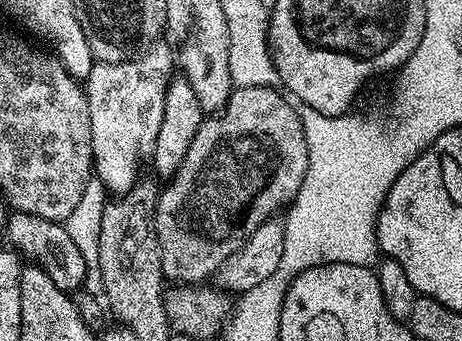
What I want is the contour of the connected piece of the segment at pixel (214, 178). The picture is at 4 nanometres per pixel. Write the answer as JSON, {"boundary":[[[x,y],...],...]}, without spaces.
{"boundary":[[[263,86],[262,88],[235,87],[228,98],[228,103],[224,105],[224,109],[205,117],[204,121],[200,123],[198,132],[194,132],[194,140],[190,140],[190,148],[186,148],[186,156],[182,156],[182,164],[172,174],[171,178],[163,183],[162,189],[157,193],[156,239],[160,249],[160,270],[164,273],[165,279],[172,284],[207,283],[211,279],[212,273],[222,264],[222,260],[226,260],[226,256],[238,252],[238,248],[242,248],[246,244],[249,236],[267,218],[271,218],[277,212],[283,211],[291,203],[292,199],[296,197],[298,188],[302,188],[302,180],[306,176],[307,167],[306,132],[302,128],[299,109],[276,86]]]}

